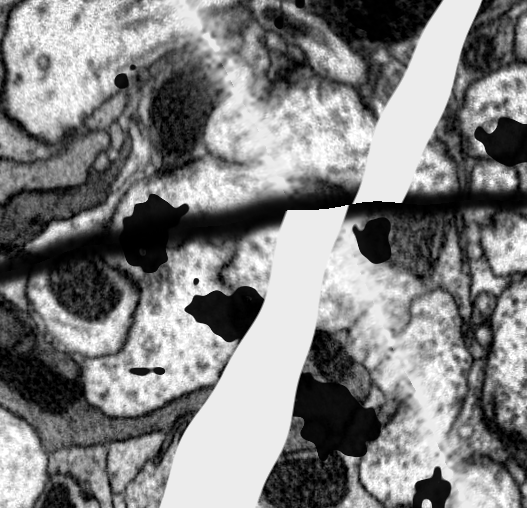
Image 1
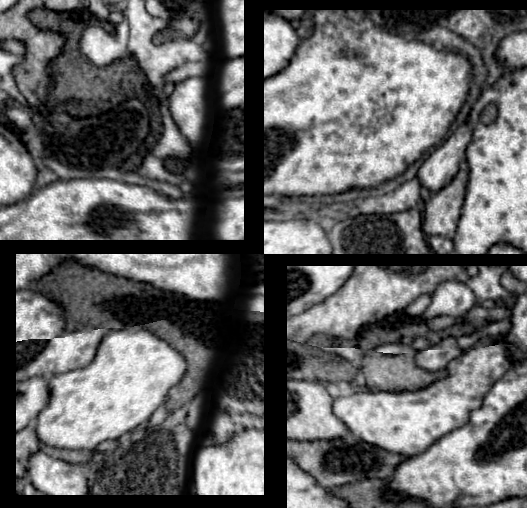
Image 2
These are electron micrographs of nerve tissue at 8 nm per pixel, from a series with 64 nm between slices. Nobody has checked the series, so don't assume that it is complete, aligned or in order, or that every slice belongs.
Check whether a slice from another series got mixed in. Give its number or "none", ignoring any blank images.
none

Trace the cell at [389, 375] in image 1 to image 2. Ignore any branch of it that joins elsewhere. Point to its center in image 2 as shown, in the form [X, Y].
[433, 357]

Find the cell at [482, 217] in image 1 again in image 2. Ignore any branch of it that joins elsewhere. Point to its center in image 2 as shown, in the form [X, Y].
[443, 210]

